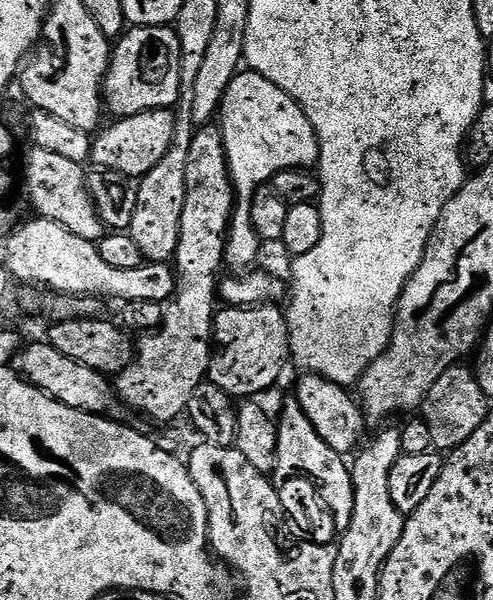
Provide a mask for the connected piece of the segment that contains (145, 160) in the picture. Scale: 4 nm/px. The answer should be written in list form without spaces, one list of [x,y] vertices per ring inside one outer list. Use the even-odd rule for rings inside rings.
[[[170,109],[150,110],[137,116],[112,121],[111,127],[100,129],[91,144],[90,161],[96,167],[121,172],[126,178],[138,180],[148,174],[163,159],[173,144],[177,119]]]

